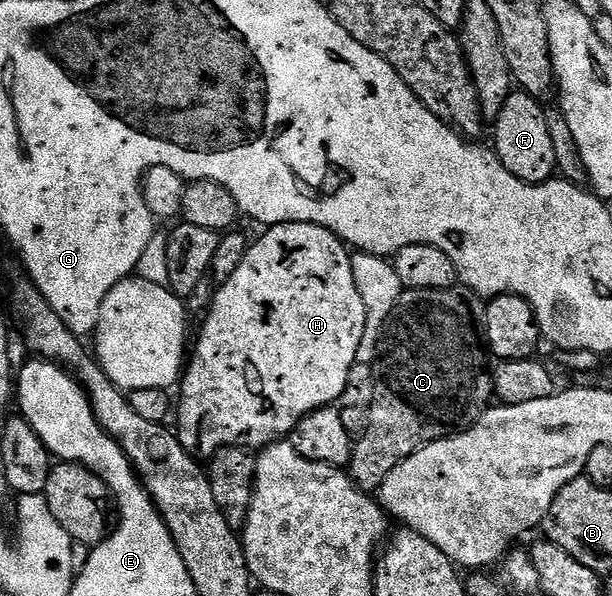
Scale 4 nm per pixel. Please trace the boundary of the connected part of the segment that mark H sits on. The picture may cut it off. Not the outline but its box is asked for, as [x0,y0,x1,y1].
[175,223,367,457]

